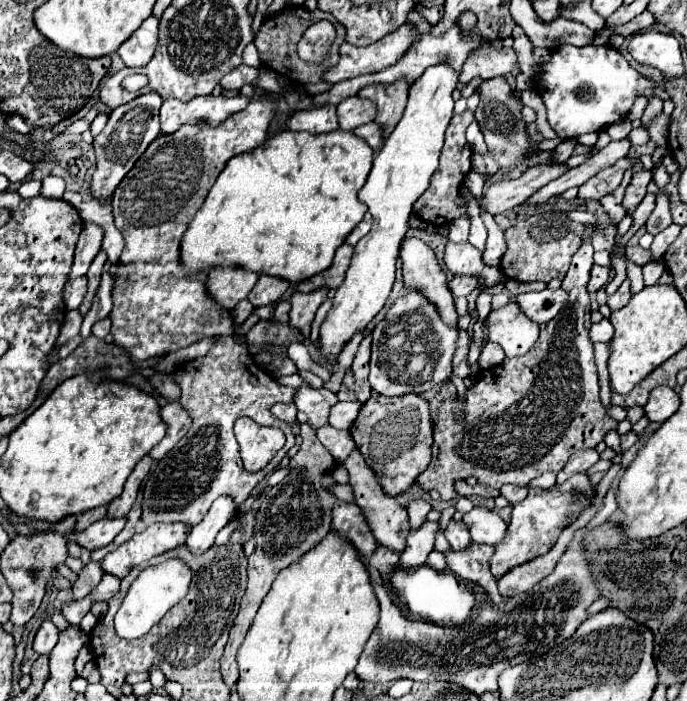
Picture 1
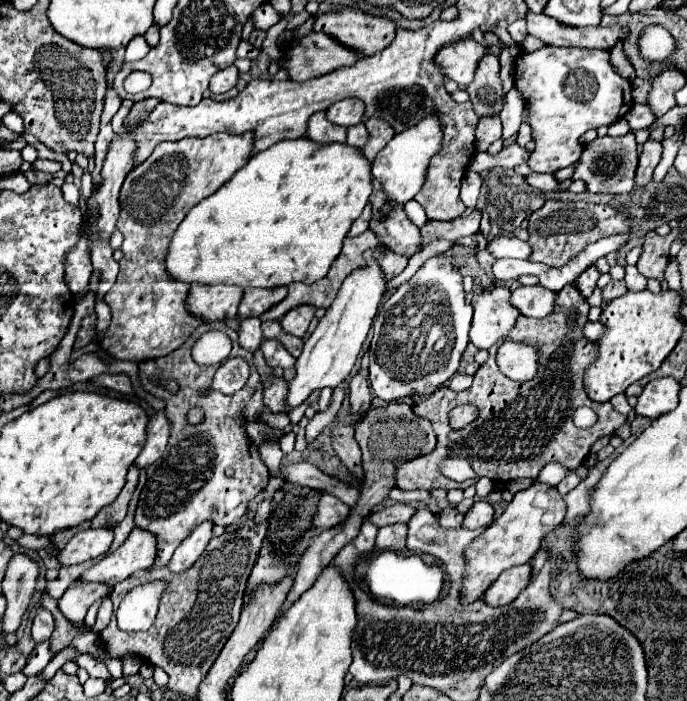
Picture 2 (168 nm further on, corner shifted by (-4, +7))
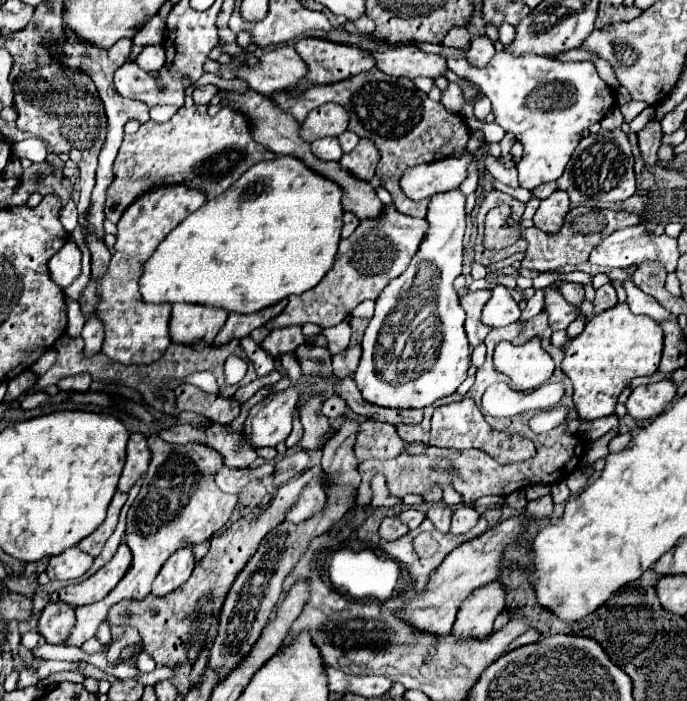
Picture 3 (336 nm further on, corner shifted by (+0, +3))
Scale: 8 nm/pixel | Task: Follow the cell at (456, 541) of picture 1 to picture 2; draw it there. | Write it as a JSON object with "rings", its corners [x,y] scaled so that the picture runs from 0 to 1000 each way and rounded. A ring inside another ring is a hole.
{"rings":[[[651,722],[648,728],[639,730],[639,748],[645,753],[671,753],[671,742],[674,733],[662,722]]]}

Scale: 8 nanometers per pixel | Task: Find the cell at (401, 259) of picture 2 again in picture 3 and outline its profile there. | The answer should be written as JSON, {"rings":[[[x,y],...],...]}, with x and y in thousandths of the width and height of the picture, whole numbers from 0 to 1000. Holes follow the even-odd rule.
{"rings":[[[560,294],[560,308],[555,314],[528,314],[525,322],[502,342],[493,345],[493,359],[488,365],[485,382],[473,391],[473,397],[438,422],[421,422],[421,434],[415,442],[386,462],[392,471],[424,462],[464,462],[464,465],[488,465],[505,454],[505,448],[534,425],[549,425],[566,399],[584,394],[595,379],[598,368],[607,362],[619,331],[624,328],[622,314],[601,311],[578,302],[569,294]]]}

